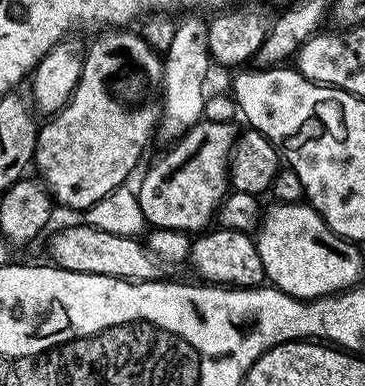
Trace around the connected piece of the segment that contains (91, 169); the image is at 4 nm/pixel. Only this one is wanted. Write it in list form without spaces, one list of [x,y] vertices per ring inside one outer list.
[[[104,31],[99,34],[100,37],[92,46],[87,46],[84,54],[84,66],[82,67],[82,79],[78,81],[78,87],[74,95],[61,107],[60,112],[51,116],[44,127],[39,128],[36,135],[36,155],[34,158],[34,169],[40,172],[39,180],[43,188],[54,198],[57,206],[65,205],[68,209],[80,209],[87,211],[91,205],[98,203],[110,191],[121,188],[124,181],[132,173],[132,168],[140,161],[140,156],[144,153],[144,148],[148,145],[148,136],[154,133],[154,122],[158,117],[158,86],[162,81],[162,61],[158,53],[153,50],[139,32],[128,33],[132,31]]]

